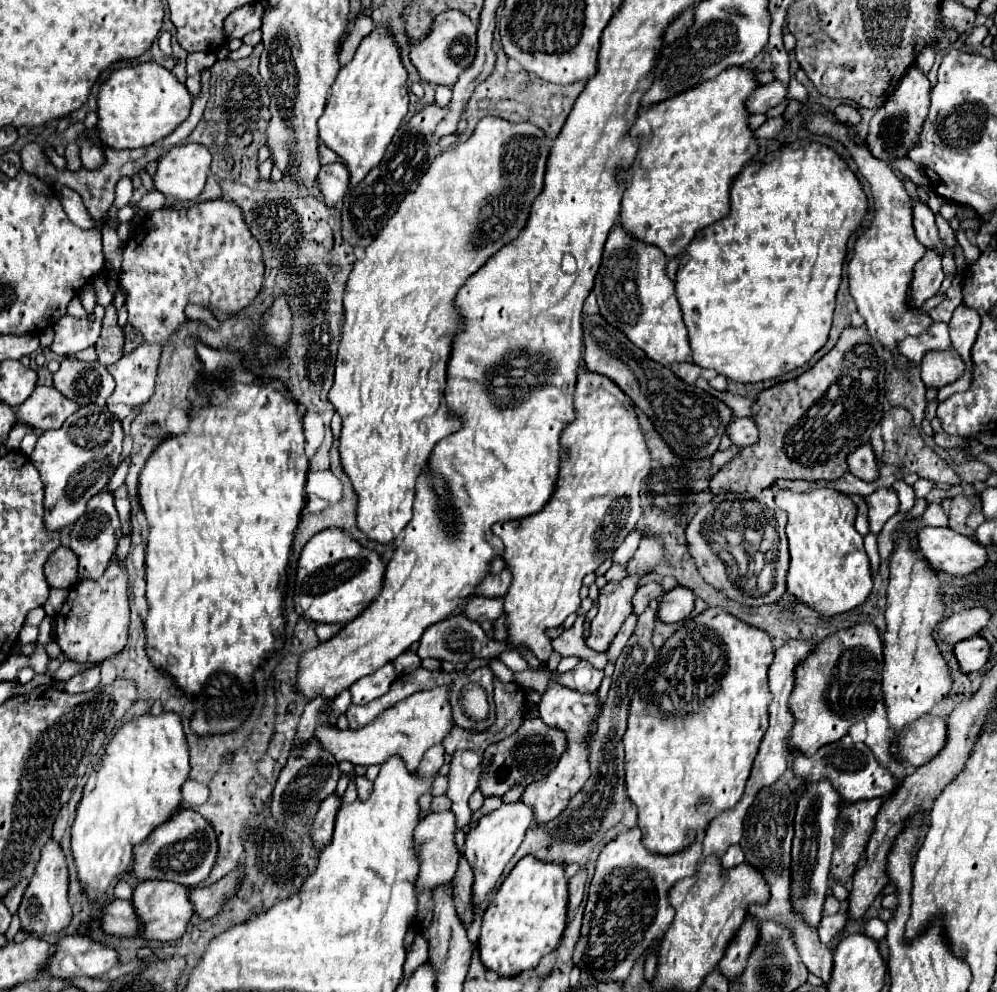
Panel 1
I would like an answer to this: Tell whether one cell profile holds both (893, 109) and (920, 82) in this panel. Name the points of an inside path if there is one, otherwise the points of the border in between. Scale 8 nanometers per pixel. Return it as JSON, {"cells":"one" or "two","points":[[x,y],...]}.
{"cells":"one","points":[[910,93]]}

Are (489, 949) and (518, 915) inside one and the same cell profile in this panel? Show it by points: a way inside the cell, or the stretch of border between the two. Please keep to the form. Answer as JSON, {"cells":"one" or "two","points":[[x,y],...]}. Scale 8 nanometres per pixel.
{"cells":"one","points":[[505,930]]}

